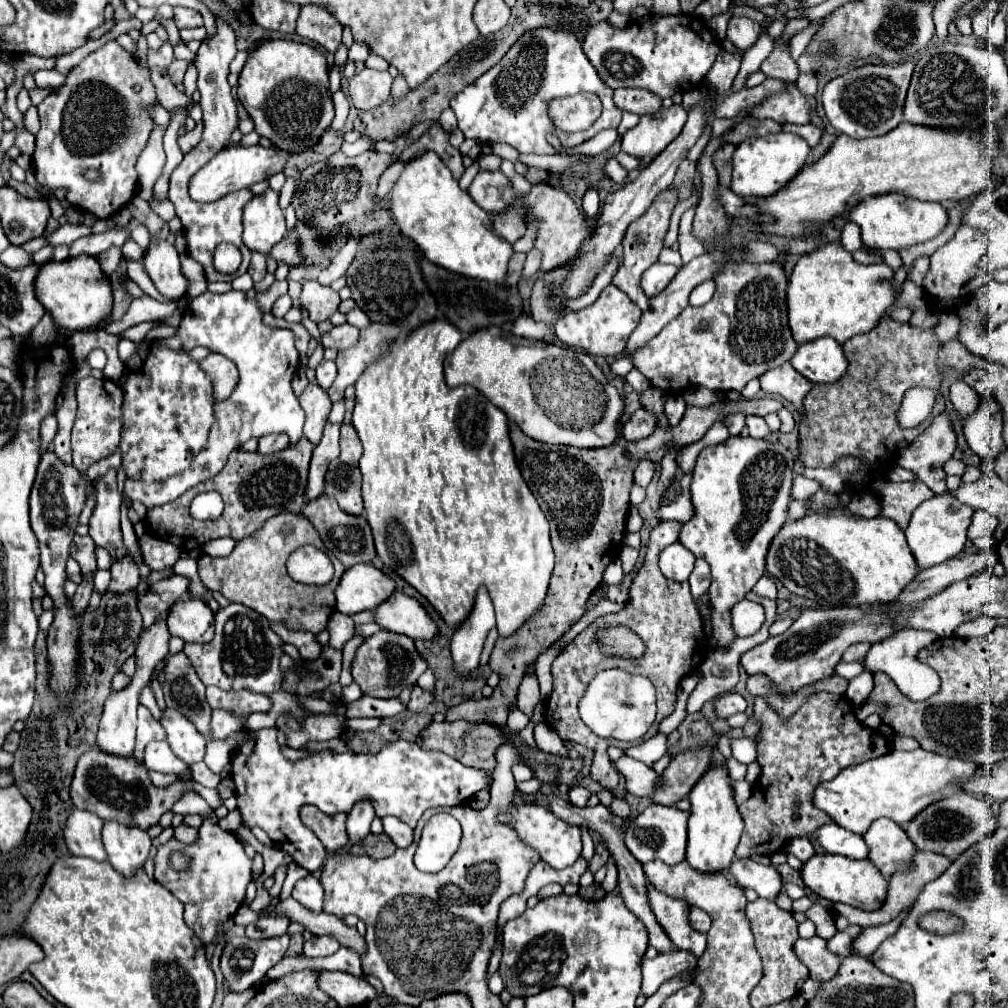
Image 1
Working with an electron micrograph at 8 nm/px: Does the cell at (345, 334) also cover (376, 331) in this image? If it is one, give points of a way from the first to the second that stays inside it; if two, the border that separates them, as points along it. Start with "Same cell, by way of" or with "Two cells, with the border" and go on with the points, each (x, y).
Two cells, with the border (338, 351), (344, 350), (345, 348), (351, 348), (351, 346), (354, 346), (356, 339), (359, 339), (359, 329)

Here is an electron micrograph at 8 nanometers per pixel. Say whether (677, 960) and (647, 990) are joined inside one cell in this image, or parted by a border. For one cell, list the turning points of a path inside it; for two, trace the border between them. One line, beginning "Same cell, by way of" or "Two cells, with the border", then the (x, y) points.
Same cell, by way of (662, 965)

